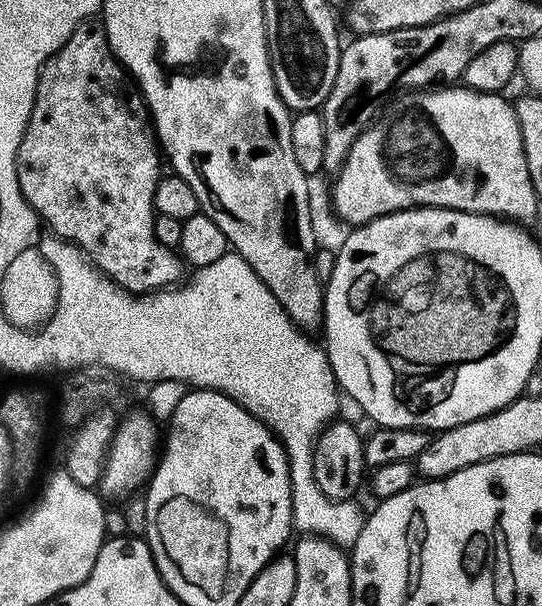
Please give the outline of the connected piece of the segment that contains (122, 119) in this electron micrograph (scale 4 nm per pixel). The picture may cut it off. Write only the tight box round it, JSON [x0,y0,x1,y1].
[16,17,186,293]

